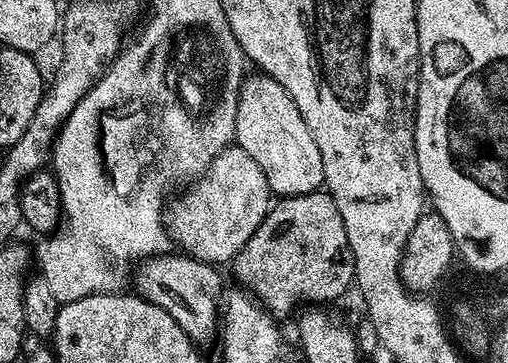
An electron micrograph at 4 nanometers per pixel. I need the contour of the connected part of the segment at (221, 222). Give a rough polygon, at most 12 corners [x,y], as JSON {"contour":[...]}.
{"contour":[[226,147],[166,208],[182,252],[230,264],[273,206]]}

